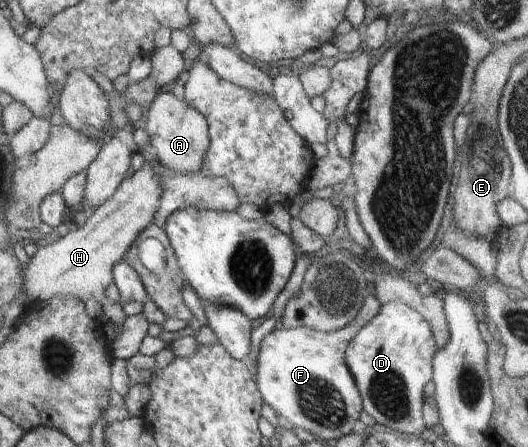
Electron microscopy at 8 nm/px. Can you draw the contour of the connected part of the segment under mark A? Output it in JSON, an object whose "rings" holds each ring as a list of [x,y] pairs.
{"rings":[[[160,90],[150,104],[144,129],[149,133],[150,146],[156,150],[155,156],[173,174],[200,170],[210,136],[206,118],[195,107],[175,97],[171,91]]]}

